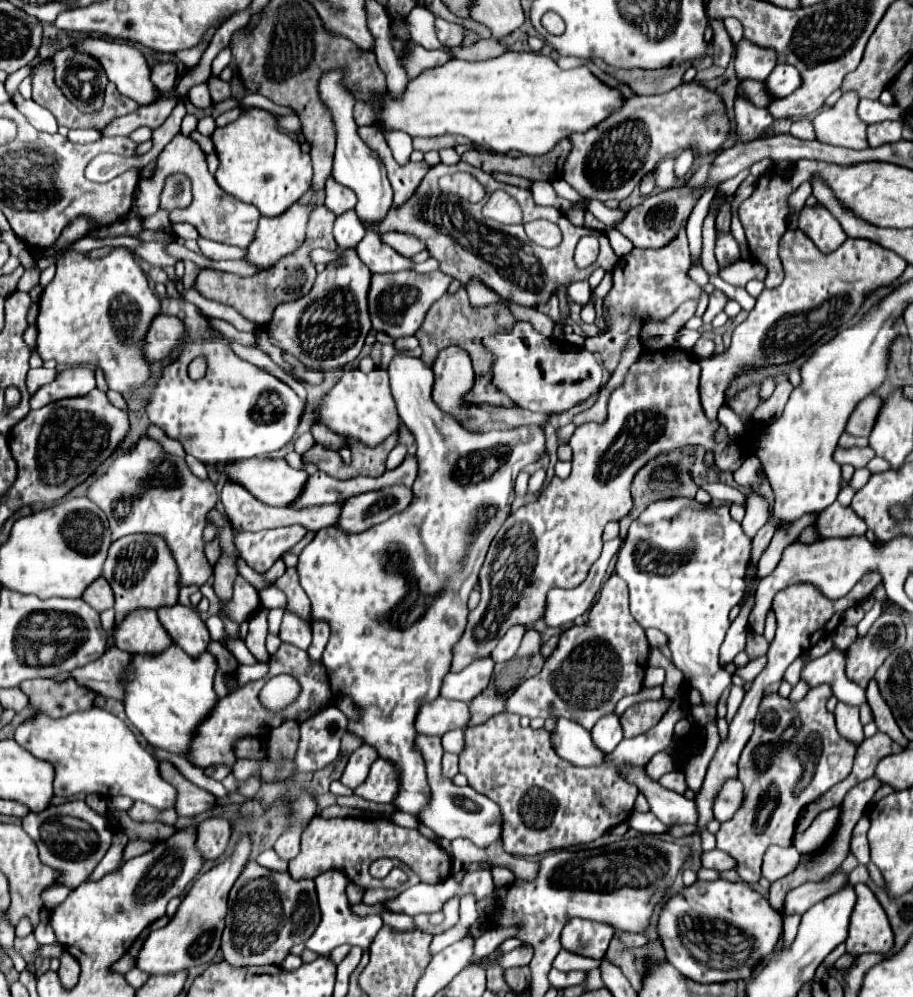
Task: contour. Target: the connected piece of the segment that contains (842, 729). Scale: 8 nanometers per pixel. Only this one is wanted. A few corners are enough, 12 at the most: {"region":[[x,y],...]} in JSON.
{"region":[[839,703],[837,731],[859,745],[863,725],[859,707]]}

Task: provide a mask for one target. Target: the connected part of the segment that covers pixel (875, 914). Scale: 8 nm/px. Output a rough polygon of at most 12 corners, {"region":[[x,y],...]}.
{"region":[[857,883],[847,953],[889,953],[893,929],[865,883]]}

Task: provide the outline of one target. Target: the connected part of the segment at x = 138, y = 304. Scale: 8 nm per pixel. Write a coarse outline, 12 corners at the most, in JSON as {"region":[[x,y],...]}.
{"region":[[119,247],[69,251],[39,297],[43,361],[151,379],[161,301]]}

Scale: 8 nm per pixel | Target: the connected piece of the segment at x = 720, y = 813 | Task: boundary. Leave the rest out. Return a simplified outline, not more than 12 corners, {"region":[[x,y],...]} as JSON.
{"region":[[727,781],[715,801],[719,823],[733,819],[745,799],[743,783]]}

